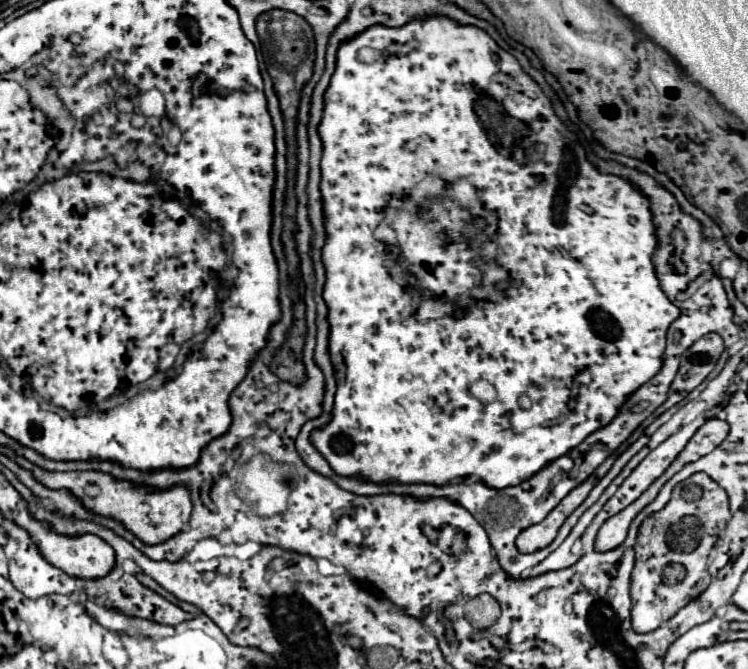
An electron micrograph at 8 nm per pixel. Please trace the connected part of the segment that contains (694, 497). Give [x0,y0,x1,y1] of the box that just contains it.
[630,472,730,632]

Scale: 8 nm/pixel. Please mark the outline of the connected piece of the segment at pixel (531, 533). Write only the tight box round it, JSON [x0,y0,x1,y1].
[516,510,564,552]

